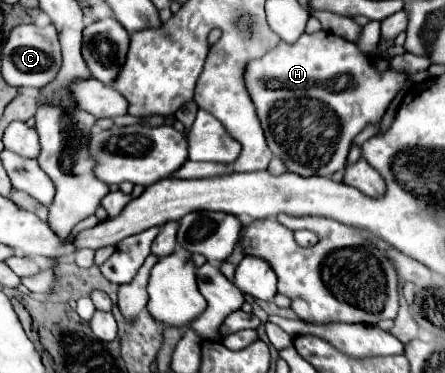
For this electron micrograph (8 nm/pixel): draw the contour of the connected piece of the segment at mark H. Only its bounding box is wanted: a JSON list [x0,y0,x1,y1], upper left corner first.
[244,30,406,176]

